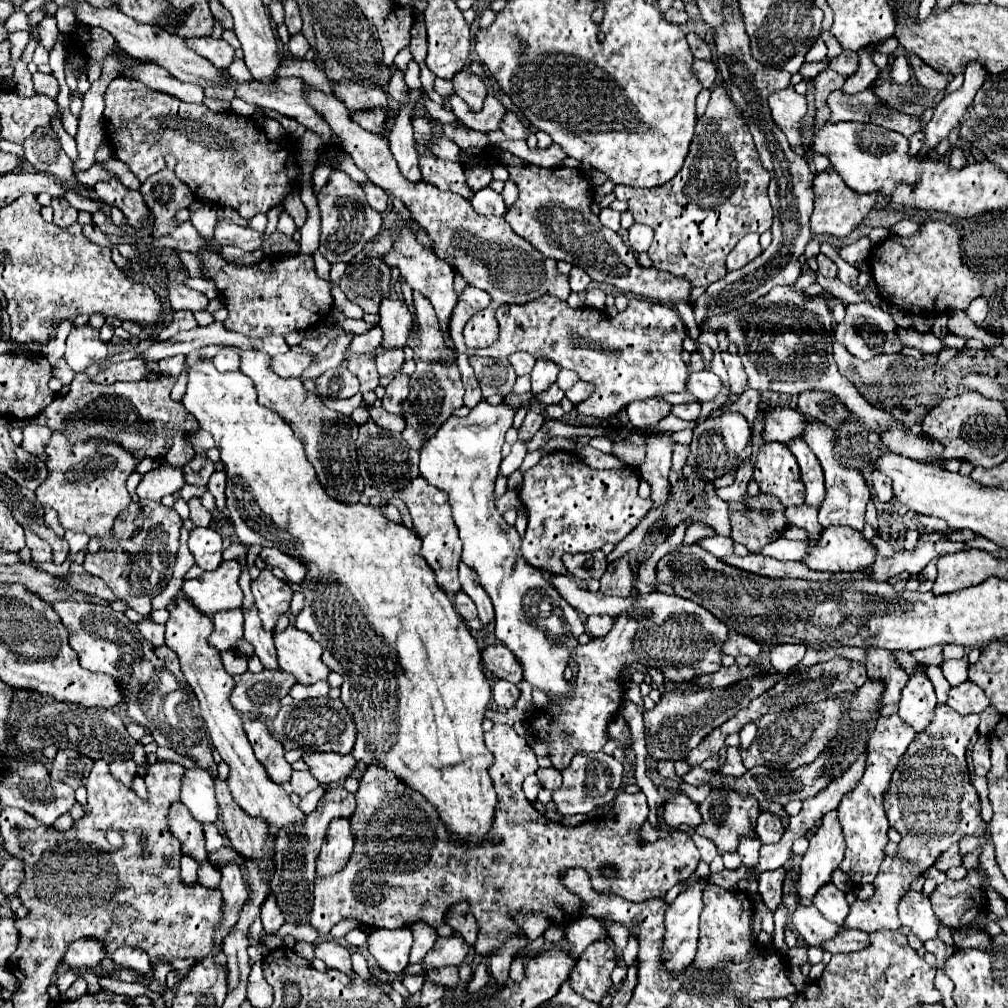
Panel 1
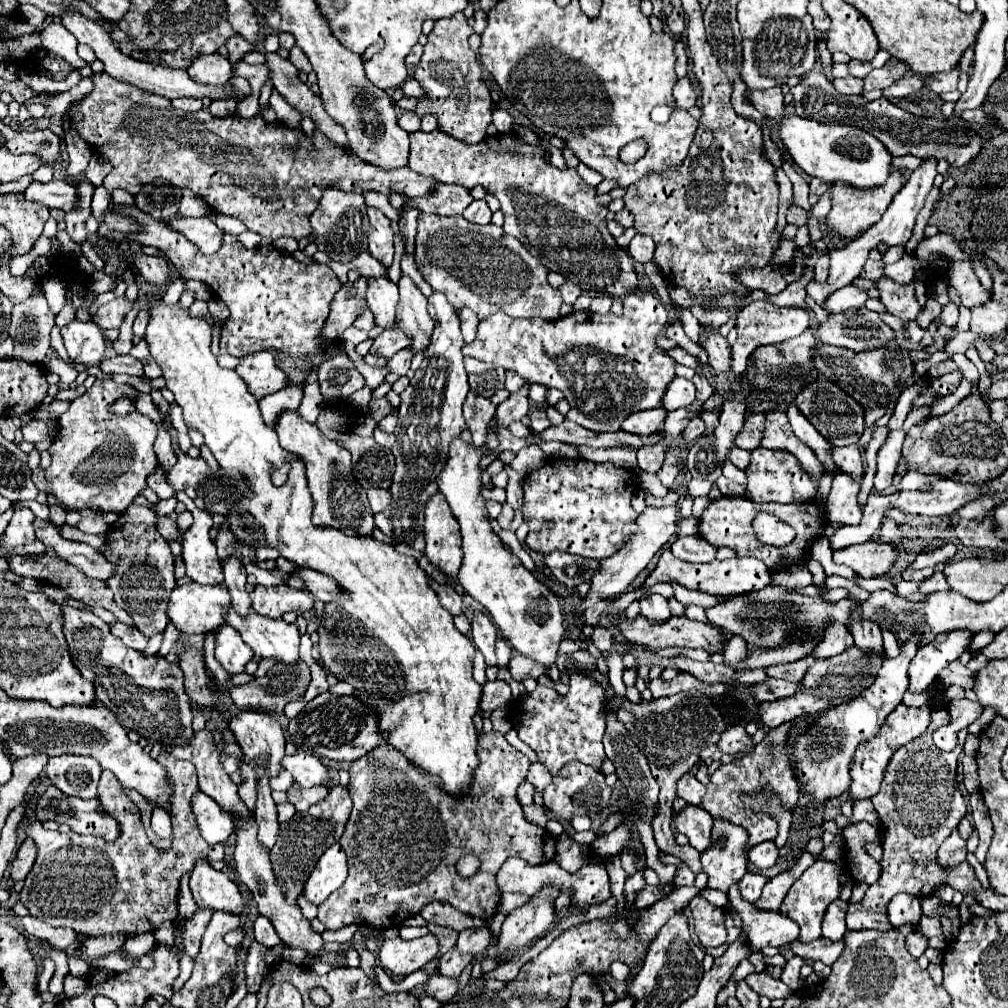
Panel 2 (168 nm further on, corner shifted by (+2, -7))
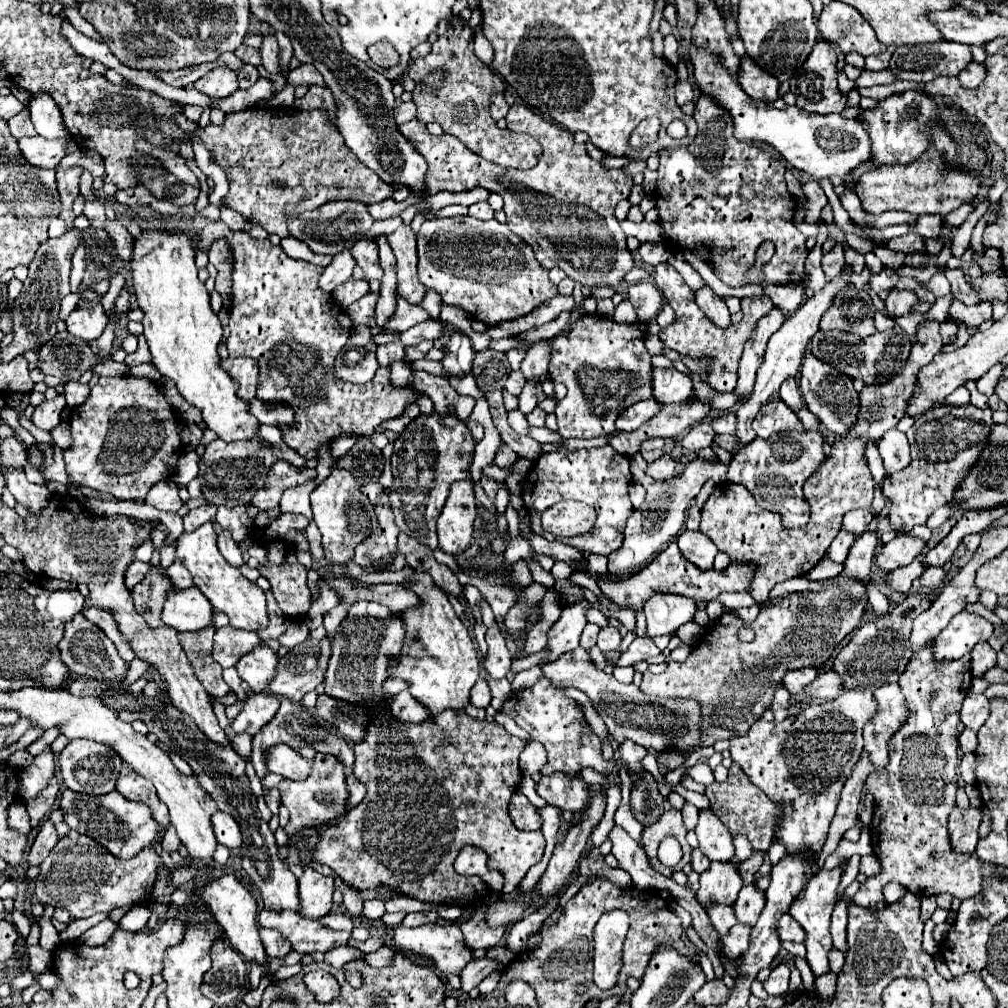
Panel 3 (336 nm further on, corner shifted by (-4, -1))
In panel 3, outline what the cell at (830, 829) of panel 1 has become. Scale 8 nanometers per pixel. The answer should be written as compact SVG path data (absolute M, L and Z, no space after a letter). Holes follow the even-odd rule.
M836 867L836 869L820 869L810 879L810 883L804 887L804 891L800 891L800 895L794 899L794 903L790 907L790 915L808 933L808 939L804 943L806 949L808 949L806 961L808 961L808 965L810 965L810 969L812 969L812 973L816 977L830 971L830 967L828 967L828 951L832 947L832 941L830 941L830 915L832 915L832 909L834 909L834 903L836 903L840 879L842 879L842 869L840 867Z

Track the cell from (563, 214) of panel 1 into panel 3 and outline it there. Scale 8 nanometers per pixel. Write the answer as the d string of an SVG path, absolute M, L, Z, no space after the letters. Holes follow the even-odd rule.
M514 103L506 115L510 131L522 131L532 135L542 145L542 157L532 169L512 169L498 163L490 163L470 151L458 137L442 133L432 135L426 125L418 119L400 125L402 133L428 161L428 171L424 177L426 191L430 195L440 191L460 193L474 187L484 187L502 195L504 213L512 233L522 237L532 245L538 261L550 269L560 267L576 283L596 289L596 287L616 287L624 281L626 273L634 267L632 253L626 249L626 235L622 233L618 219L614 217L614 207L620 199L626 199L632 189L632 177L624 175L620 169L604 169L598 161L590 159L584 145L578 145L570 131L558 127L532 113L524 103ZM522 193L526 201L526 213L522 211ZM528 193L538 193L538 205ZM560 203L588 207L588 213L556 213ZM554 205L554 213L550 213ZM534 209L542 213L532 213ZM530 211L530 213L528 213Z

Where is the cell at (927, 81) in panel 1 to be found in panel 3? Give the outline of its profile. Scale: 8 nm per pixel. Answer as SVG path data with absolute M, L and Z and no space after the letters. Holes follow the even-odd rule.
M970 61L960 73L958 73L958 81L964 89L976 89L986 77L986 71L984 71L984 65L978 65L974 61Z

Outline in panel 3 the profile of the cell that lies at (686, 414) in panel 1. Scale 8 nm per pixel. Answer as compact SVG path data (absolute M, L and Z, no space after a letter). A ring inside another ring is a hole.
M700 421L698 425L692 425L686 433L684 433L684 437L682 437L682 445L686 447L686 449L690 449L690 451L698 451L698 449L702 449L702 447L710 447L712 445L712 441L714 441L714 429L712 429L712 425L710 425L710 421Z

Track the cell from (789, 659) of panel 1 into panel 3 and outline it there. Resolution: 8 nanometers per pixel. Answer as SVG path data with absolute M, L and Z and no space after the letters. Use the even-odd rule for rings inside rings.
M802 667L802 669L796 669L796 671L788 671L782 679L784 687L790 691L790 693L800 693L800 689L804 689L810 681L814 681L814 677L818 675L818 669L812 669L812 667Z

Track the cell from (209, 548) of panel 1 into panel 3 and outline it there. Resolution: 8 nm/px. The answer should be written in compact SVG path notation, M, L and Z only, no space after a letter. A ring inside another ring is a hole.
M204 523L192 533L182 533L178 537L176 557L184 561L184 567L192 573L194 585L210 599L216 611L224 611L230 619L232 627L244 631L262 631L268 627L268 613L266 613L266 597L256 583L250 583L246 577L240 575L238 569L230 567L226 559L220 555L216 545L216 533L212 523Z

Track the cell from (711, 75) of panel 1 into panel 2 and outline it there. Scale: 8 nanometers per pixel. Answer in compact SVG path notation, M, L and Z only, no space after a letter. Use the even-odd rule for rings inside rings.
M688 77L678 79L678 83L674 85L674 93L672 95L676 99L676 105L682 107L682 109L690 109L692 105L696 105L696 89L690 83Z

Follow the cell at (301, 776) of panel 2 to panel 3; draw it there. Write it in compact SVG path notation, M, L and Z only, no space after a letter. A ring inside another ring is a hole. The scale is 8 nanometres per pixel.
M276 745L276 749L270 749L268 753L268 771L280 773L288 779L306 779L312 773L314 761L302 757L296 749L288 745Z

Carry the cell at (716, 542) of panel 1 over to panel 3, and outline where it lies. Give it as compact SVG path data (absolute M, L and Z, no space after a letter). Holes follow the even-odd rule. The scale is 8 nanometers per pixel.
M684 531L678 537L678 547L682 555L694 565L698 565L700 569L710 569L718 553L718 547L714 545L714 541L706 537L702 531Z

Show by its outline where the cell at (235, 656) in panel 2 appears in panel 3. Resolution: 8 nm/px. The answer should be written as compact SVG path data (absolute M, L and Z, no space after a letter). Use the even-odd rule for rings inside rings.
M256 645L250 653L242 655L236 663L238 675L250 685L254 693L266 691L266 681L274 677L274 669L278 665L276 653L264 645Z

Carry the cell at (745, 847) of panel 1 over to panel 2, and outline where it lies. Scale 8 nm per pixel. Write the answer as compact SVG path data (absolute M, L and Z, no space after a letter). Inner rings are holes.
M746 873L740 883L738 883L738 889L740 889L740 895L744 901L748 903L756 903L760 899L760 893L762 893L762 887L768 879L762 877L762 875L754 875L754 873Z

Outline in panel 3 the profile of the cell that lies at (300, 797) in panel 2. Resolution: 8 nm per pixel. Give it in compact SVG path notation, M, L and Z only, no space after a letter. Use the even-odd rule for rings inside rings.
M316 753L316 757L314 757L314 773L310 773L308 779L304 779L304 781L286 779L286 781L282 781L278 785L278 789L282 791L282 803L290 811L290 821L284 827L288 831L288 835L294 835L294 831L298 831L300 827L316 825L316 823L324 823L324 821L334 821L334 819L344 815L346 797L348 797L348 793L346 793L346 777L344 777L342 763L334 755Z

